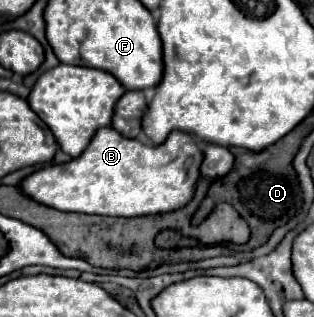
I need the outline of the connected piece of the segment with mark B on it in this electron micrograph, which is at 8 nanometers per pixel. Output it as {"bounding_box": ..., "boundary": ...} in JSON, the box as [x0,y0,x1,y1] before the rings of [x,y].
{"bounding_box":[21,128,203,218],"boundary":[[[101,128],[83,156],[67,164],[51,164],[39,172],[33,172],[21,182],[21,190],[33,200],[57,208],[61,212],[81,212],[81,214],[99,214],[99,216],[119,216],[119,218],[137,218],[149,214],[167,214],[185,208],[193,196],[197,182],[201,178],[199,164],[203,162],[203,148],[187,132],[171,132],[161,146],[147,146],[137,138],[125,138],[113,128]]]}

